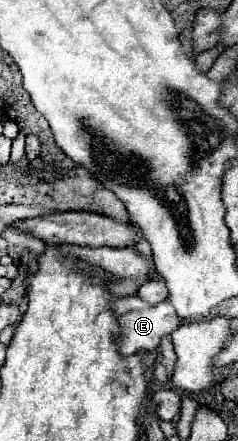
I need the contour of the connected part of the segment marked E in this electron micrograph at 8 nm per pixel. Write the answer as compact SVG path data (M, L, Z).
M126 296L126 298L114 300L114 312L122 324L122 346L120 346L122 354L134 354L138 350L156 350L160 340L170 336L170 332L180 324L178 314L174 312L170 300L150 306L138 296Z

